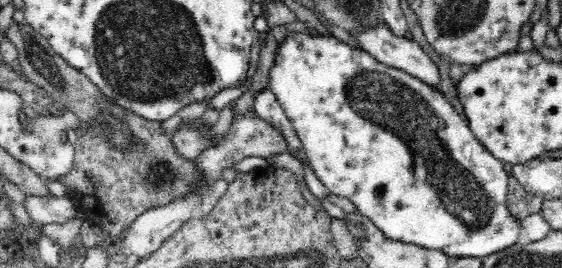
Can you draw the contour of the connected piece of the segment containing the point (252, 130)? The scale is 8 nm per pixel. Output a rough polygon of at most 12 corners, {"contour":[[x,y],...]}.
{"contour":[[252,108],[195,162],[212,184],[246,158],[297,156],[274,123]]}

